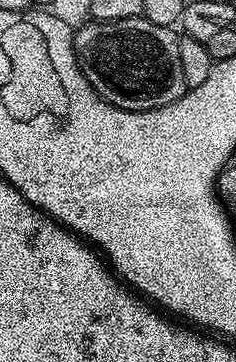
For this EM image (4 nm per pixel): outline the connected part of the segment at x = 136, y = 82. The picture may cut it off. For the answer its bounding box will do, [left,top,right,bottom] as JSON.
[74,16,188,112]

